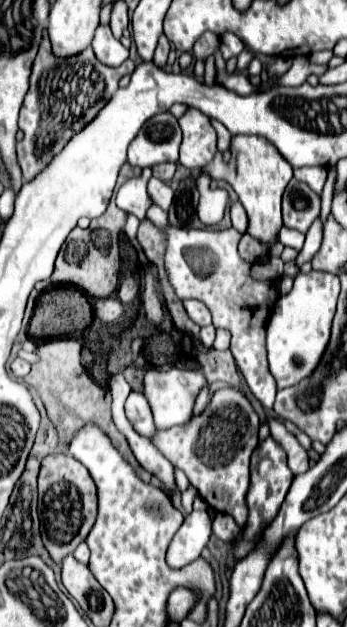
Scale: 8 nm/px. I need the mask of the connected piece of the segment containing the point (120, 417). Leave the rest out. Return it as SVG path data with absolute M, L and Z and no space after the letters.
M114 403L114 425L118 427L120 433L124 433L124 437L128 439L132 451L134 451L134 457L138 459L138 463L150 471L154 477L160 479L160 483L164 485L164 491L168 495L172 495L178 487L176 487L176 481L174 481L174 467L172 463L150 443L148 437L142 437L138 435L132 425L128 423L126 415L124 415L124 409L122 409L122 403Z

